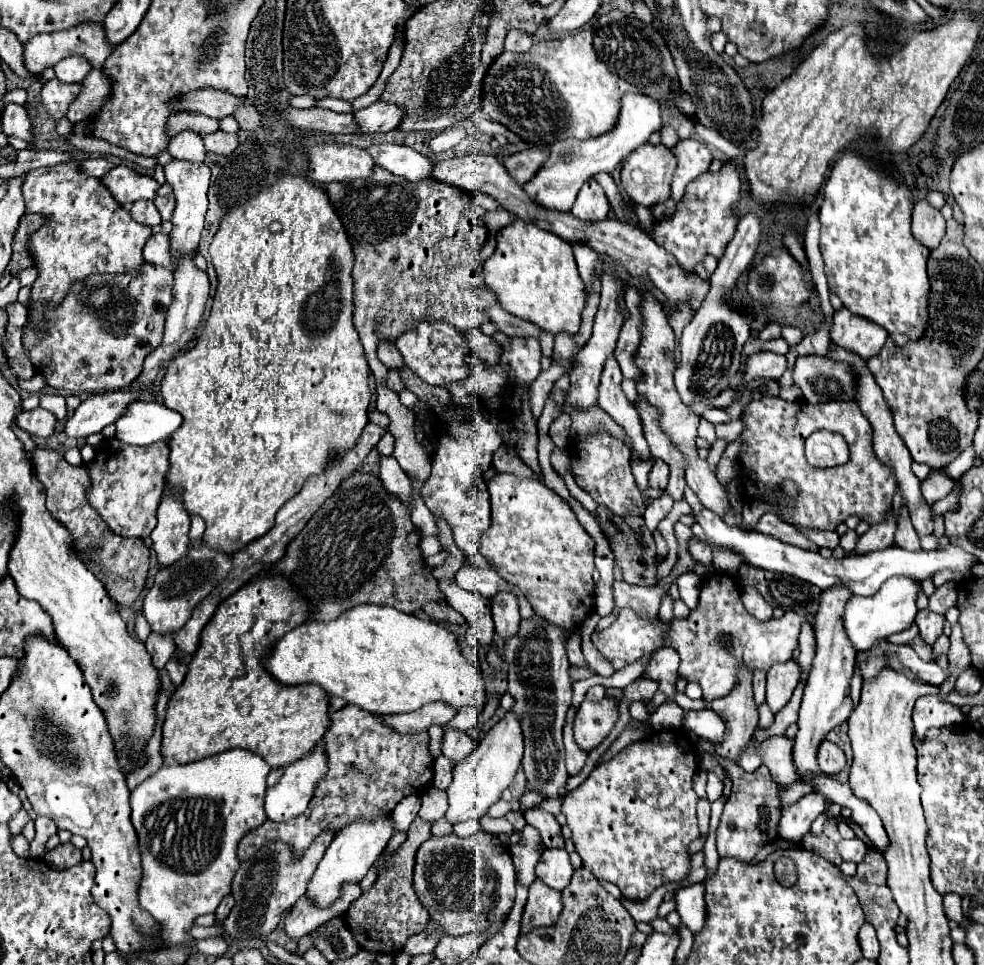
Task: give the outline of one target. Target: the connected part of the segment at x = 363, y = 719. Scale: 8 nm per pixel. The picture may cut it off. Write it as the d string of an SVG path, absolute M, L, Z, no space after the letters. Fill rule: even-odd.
M346 704L344 708L336 710L334 714L330 714L330 726L324 734L324 748L328 754L328 774L318 784L316 796L312 798L310 806L302 816L294 820L288 820L282 824L274 820L266 820L262 826L258 826L258 830L250 830L250 834L246 834L246 838L242 838L242 842L238 844L238 860L246 862L254 854L258 854L264 846L276 840L286 842L294 858L300 858L310 848L314 838L324 830L332 830L336 834L338 828L344 828L352 822L360 822L360 820L374 822L380 816L390 814L402 798L410 794L422 796L424 792L428 792L434 778L434 756L428 748L428 742L430 742L430 736L426 730L418 734L398 734L396 730L390 730L380 716L374 716L354 704Z

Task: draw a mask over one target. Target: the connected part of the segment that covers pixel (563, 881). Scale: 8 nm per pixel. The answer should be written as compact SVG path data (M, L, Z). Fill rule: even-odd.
M546 848L536 866L536 876L556 890L564 890L564 886L570 884L572 872L574 868L566 848Z

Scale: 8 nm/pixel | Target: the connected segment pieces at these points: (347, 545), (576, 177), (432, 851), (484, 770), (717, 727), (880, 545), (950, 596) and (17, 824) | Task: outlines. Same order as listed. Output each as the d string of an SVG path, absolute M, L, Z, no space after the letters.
M356 470L342 480L338 490L310 518L306 528L294 540L290 540L286 554L278 560L278 564L274 564L268 576L280 574L282 578L290 580L296 592L302 594L302 598L306 598L306 602L312 606L312 618L316 620L334 620L342 614L342 610L348 610L356 604L380 604L392 606L406 614L416 614L426 600L444 600L444 596L438 590L436 580L426 580L422 574L424 562L422 552L418 550L422 536L412 524L408 512L408 504L396 494L388 492L380 478L374 476L372 484L372 474Z
M628 92L622 96L622 108L616 126L612 130L590 140L566 138L550 144L552 150L550 158L536 172L536 176L528 184L524 184L524 190L532 200L536 200L544 208L569 212L578 196L578 190L586 180L590 180L598 172L612 174L634 148L644 144L650 138L650 134L660 128L662 128L662 104L646 94Z
M484 830L470 838L458 838L454 834L428 838L416 852L414 890L430 912L430 918L448 934L462 936L482 930L486 932L486 940L494 938L502 930L516 896L510 850L500 844L498 836Z
M510 710L488 734L486 738L472 750L472 754L468 754L462 762L458 762L454 766L454 780L448 786L446 794L448 794L448 812L446 812L446 820L450 824L460 824L472 818L480 818L486 814L486 810L500 800L502 792L510 786L510 782L514 780L514 774L520 766L522 760L522 730L520 730L520 722L514 716L514 712Z
M710 708L698 710L698 712L696 710L684 712L682 728L686 728L688 732L692 732L696 736L712 740L714 744L720 744L720 738L726 732L724 720L720 716L716 716Z
M894 516L882 524L870 526L870 530L858 538L854 552L866 554L866 552L884 550L886 546L892 546L894 544L894 530L896 530L896 518Z
M946 582L934 590L934 596L930 596L928 608L932 612L944 614L954 604L956 604L956 582Z
M22 808L22 810L10 820L10 824L8 824L8 826L10 826L10 832L12 832L12 834L22 834L22 828L26 826L28 820L30 820L30 816L28 816L28 812Z

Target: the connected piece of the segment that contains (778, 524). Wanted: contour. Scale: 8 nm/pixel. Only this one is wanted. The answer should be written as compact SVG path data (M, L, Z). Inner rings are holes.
M772 512L770 514L764 514L760 518L760 522L753 527L756 532L762 532L762 534L772 534L784 542L790 542L794 546L800 546L800 548L806 548L806 550L818 550L816 544L812 544L810 540L806 540L794 526L790 526L788 522L780 520L778 516L774 516Z

